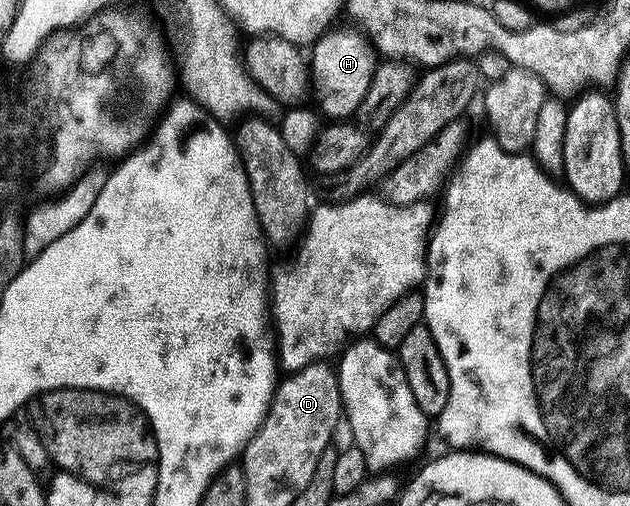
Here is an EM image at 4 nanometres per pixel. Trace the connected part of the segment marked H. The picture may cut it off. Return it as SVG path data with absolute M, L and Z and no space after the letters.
M337 29L326 30L311 46L311 86L315 98L317 94L320 113L324 117L326 114L329 120L345 120L360 111L363 96L367 96L367 88L371 88L373 73L379 65L378 51L360 29Z

